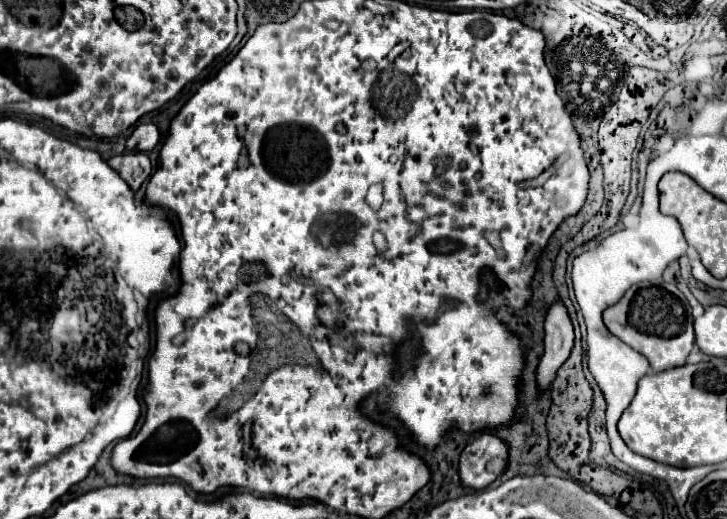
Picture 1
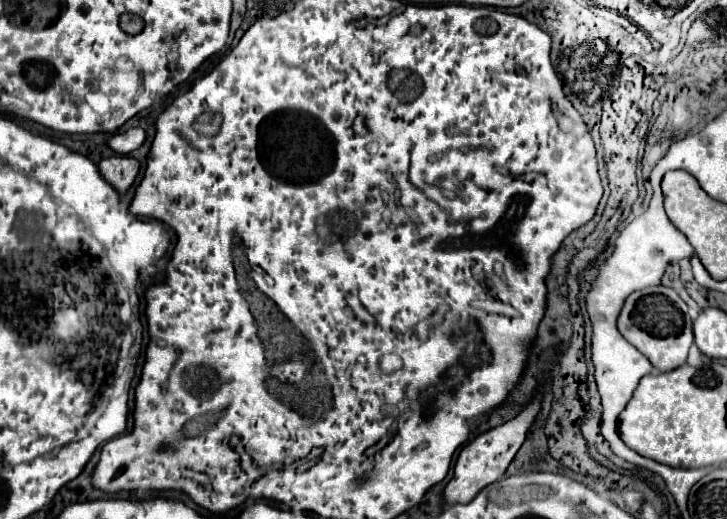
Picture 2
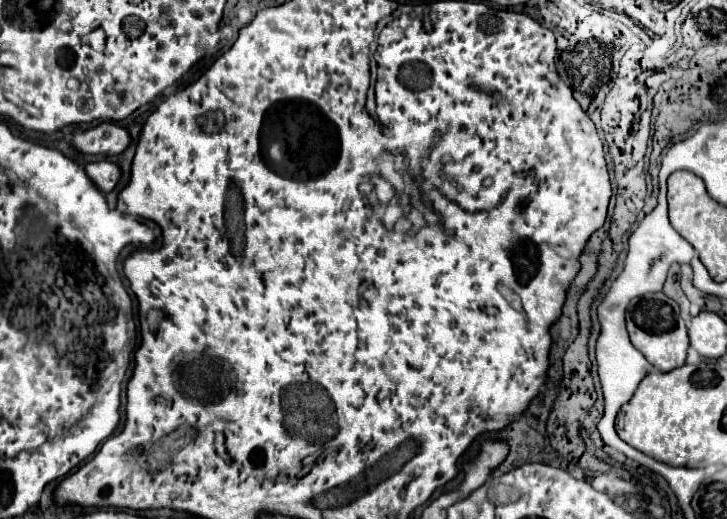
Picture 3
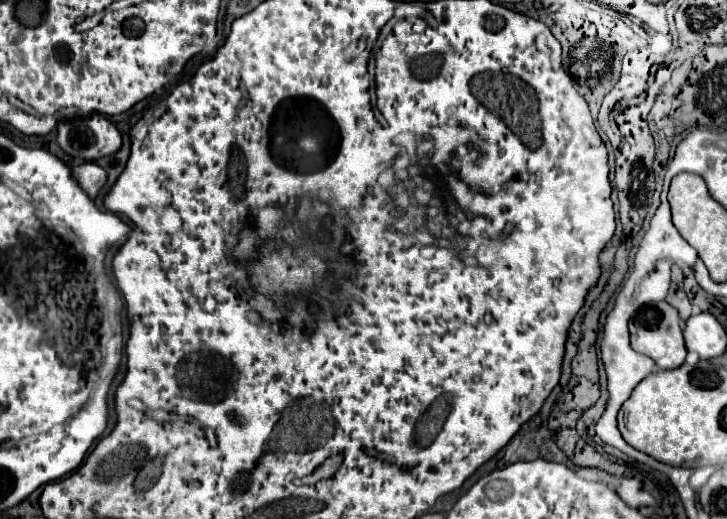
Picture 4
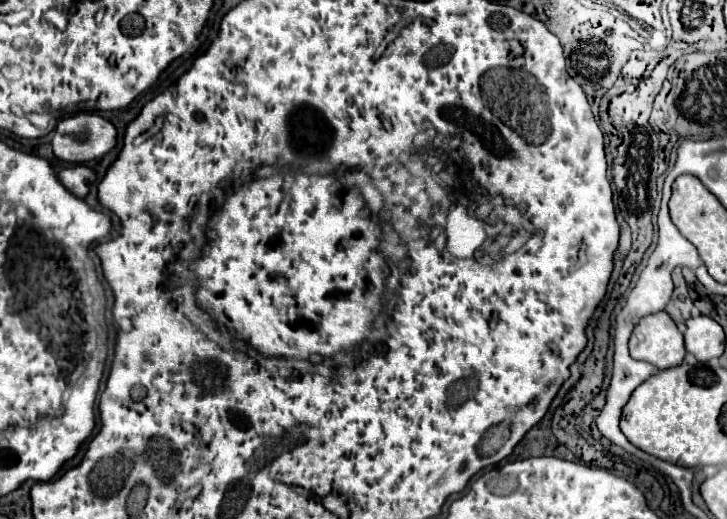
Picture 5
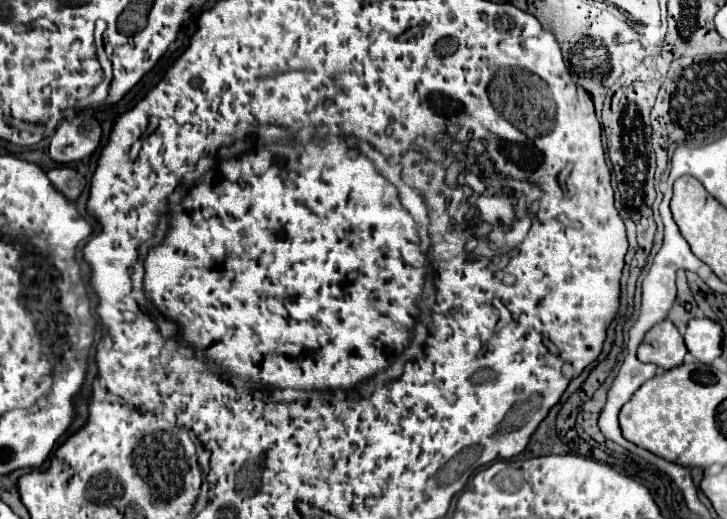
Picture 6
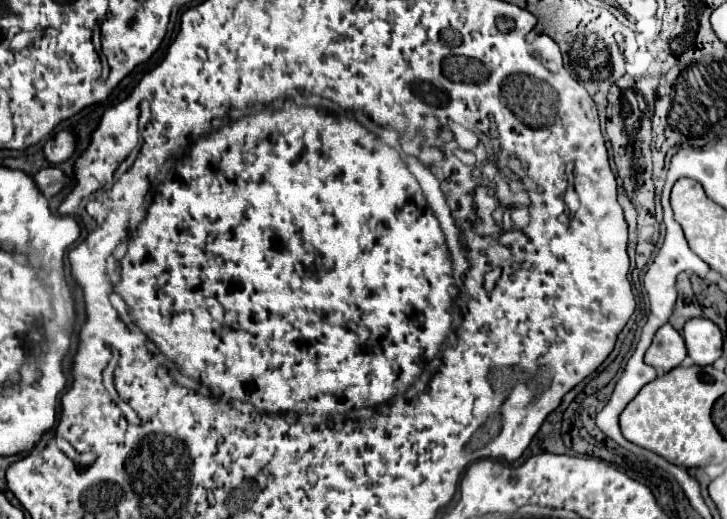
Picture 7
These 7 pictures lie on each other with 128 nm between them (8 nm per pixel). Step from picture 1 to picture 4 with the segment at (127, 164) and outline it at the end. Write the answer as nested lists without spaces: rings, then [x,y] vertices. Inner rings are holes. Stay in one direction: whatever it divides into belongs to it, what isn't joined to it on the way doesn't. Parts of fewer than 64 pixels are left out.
[[[84,162],[78,168],[74,168],[74,178],[80,182],[80,186],[88,192],[90,198],[96,198],[102,186],[106,184],[106,172],[96,162]]]

